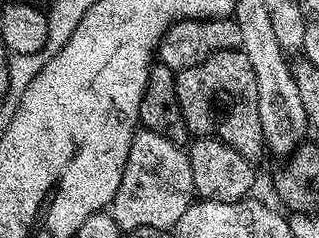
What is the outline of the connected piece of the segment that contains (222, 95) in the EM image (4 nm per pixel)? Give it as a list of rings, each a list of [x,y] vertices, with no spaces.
[[[230,49],[213,54],[205,63],[197,63],[197,67],[185,67],[175,74],[177,83],[177,101],[181,103],[181,113],[185,115],[185,123],[189,131],[196,138],[218,137],[237,155],[247,161],[259,163],[265,154],[263,132],[261,131],[261,115],[257,109],[257,75],[253,73],[253,66],[249,59],[239,49]]]

